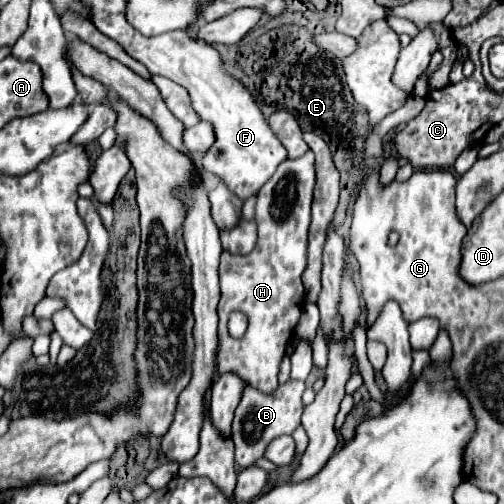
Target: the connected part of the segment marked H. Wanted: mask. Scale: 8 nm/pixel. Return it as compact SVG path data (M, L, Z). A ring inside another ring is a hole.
M309 150L297 160L285 160L269 182L257 192L255 222L259 226L259 240L251 254L229 256L221 254L219 280L219 372L237 372L245 382L263 394L277 390L277 374L285 356L285 346L295 334L301 316L305 290L301 274L307 262L307 230L311 218L315 168L313 152ZM243 312L249 320L243 338L231 338L227 330L229 314Z

